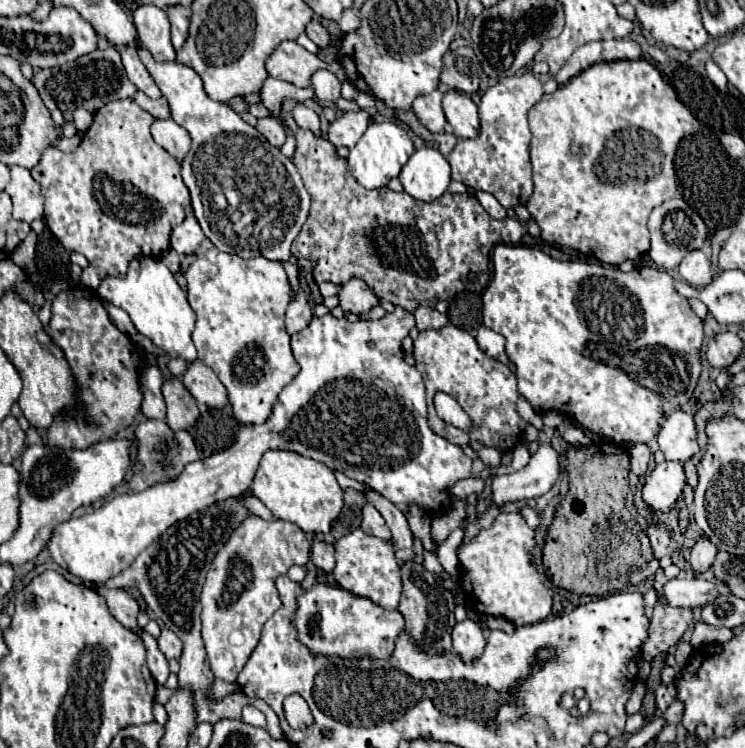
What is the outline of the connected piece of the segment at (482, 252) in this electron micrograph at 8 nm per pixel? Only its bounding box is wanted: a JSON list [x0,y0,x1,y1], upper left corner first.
[281,100,523,312]

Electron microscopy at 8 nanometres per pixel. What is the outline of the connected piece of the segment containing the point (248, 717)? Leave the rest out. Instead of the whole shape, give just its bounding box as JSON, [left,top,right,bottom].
[243,706,267,730]

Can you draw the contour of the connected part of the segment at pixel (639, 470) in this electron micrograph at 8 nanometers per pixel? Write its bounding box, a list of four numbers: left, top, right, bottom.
[629,444,651,476]

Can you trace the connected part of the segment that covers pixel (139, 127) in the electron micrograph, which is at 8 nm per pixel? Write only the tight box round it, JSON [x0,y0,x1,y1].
[31,98,193,276]

